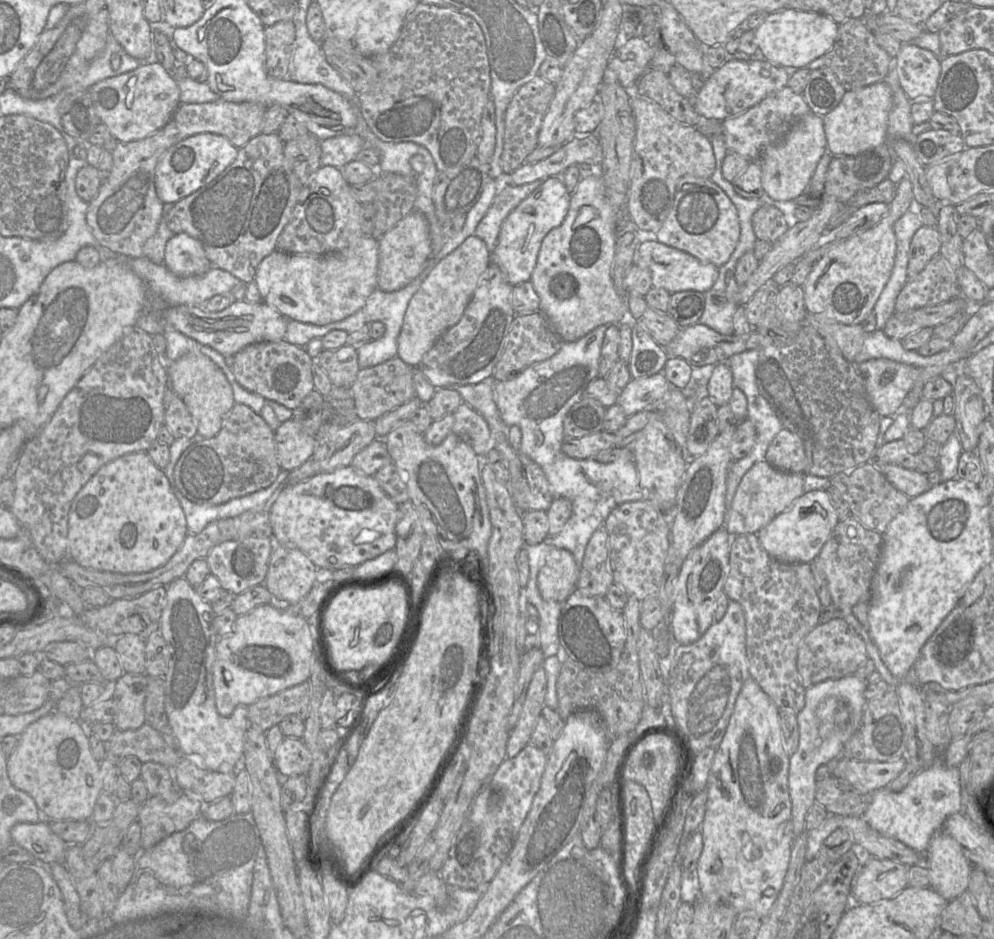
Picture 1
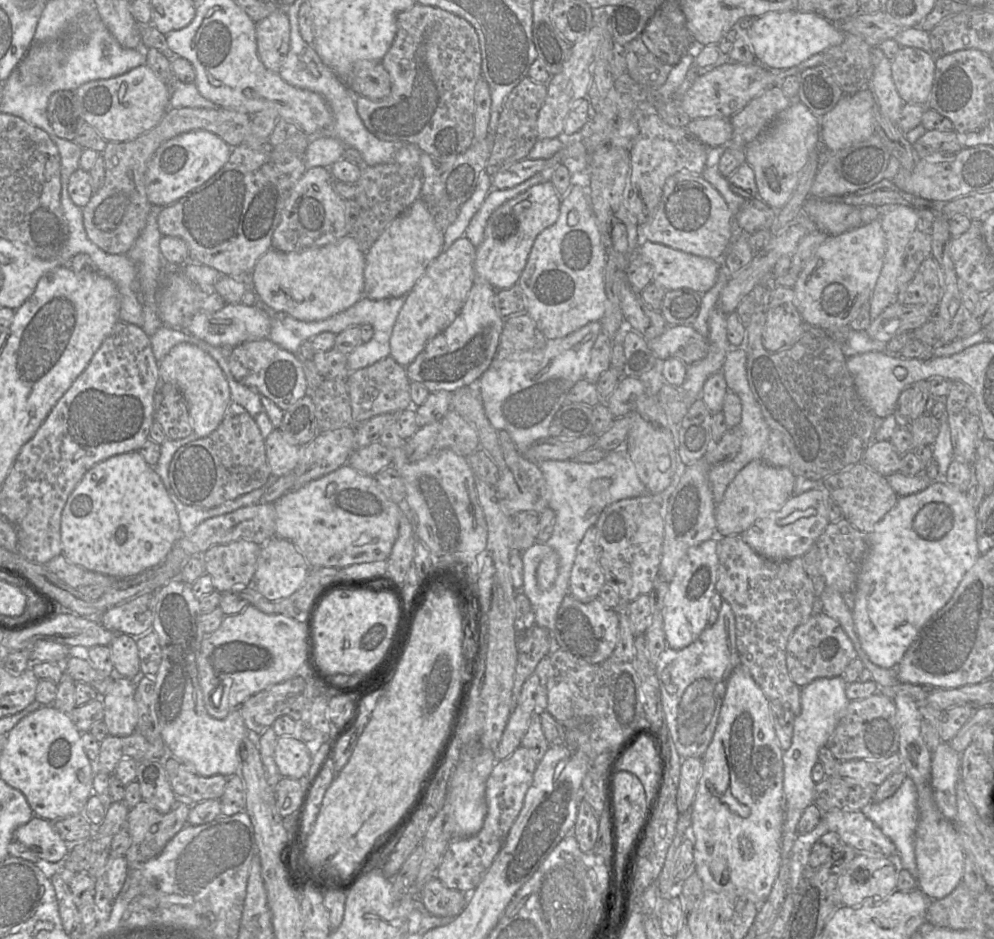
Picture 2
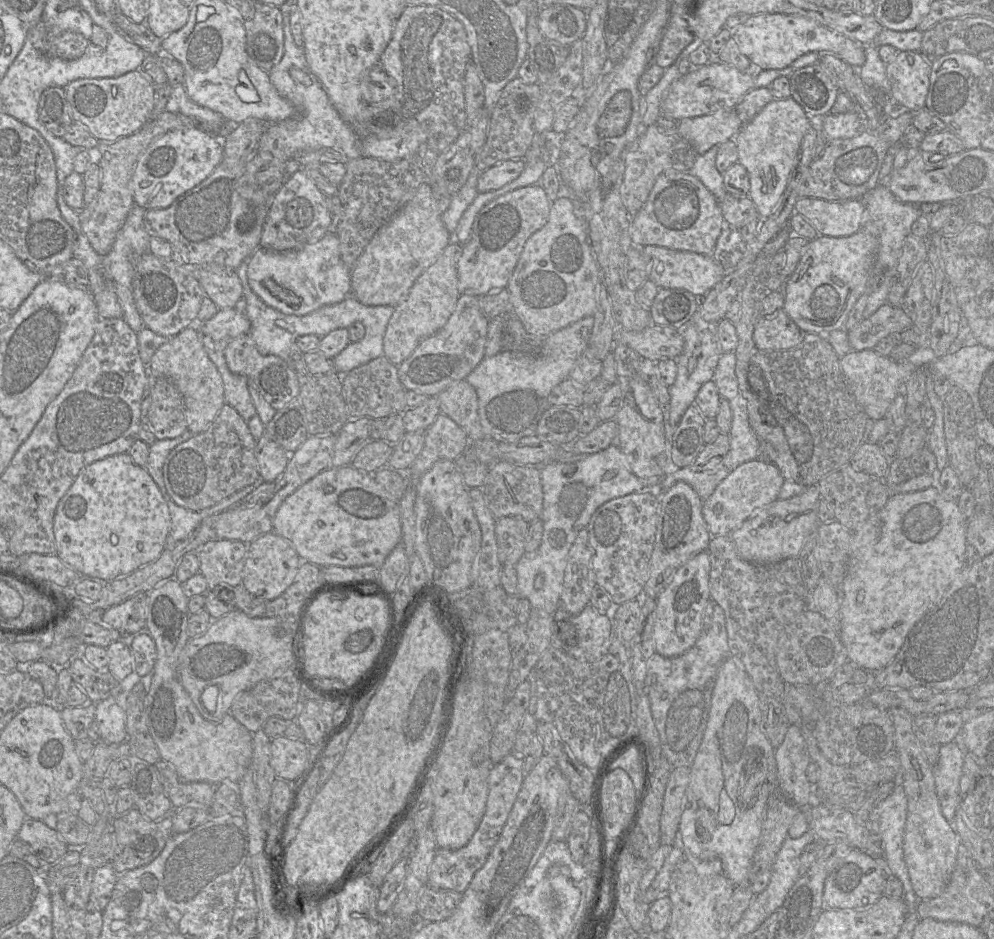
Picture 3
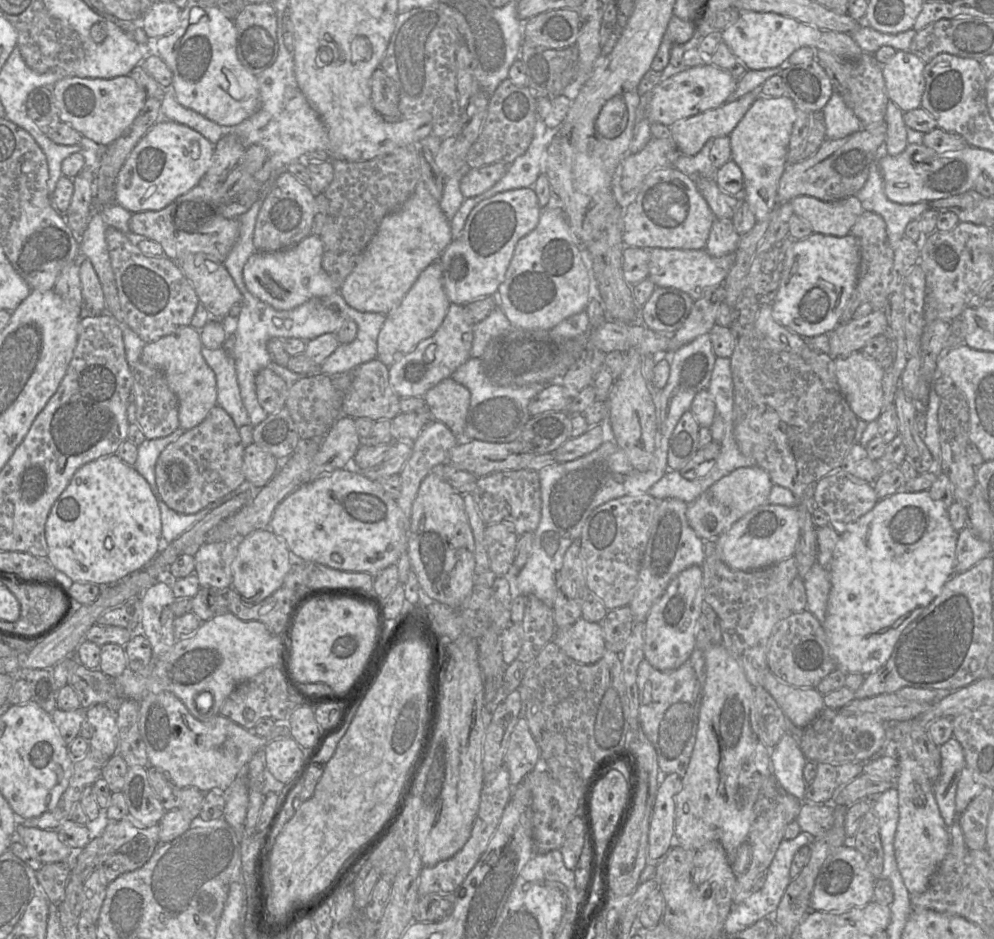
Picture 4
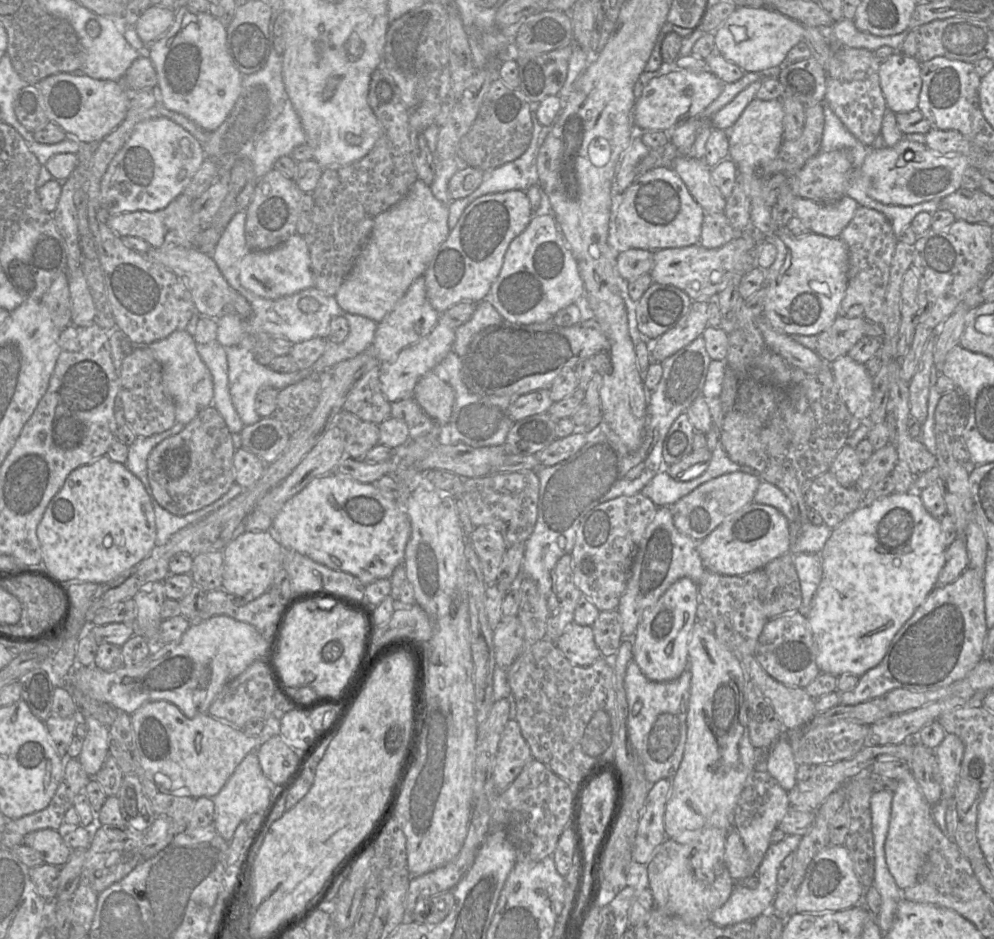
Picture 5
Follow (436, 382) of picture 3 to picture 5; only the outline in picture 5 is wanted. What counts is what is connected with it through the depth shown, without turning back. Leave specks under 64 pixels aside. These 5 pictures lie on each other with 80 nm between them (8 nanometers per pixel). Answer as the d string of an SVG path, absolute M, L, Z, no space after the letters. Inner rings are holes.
M438 321L426 337L401 350L394 362L380 364L379 378L386 399L393 403L397 400L412 398L418 380L427 372L432 371L452 351L455 337L454 328L451 328L443 321Z

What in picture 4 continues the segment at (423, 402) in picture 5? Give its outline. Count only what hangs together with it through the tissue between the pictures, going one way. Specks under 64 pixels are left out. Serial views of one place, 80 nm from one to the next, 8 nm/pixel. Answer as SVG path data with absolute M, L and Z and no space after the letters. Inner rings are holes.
M452 378L443 379L429 389L423 399L430 414L448 426L458 437L463 437L470 404L470 391Z

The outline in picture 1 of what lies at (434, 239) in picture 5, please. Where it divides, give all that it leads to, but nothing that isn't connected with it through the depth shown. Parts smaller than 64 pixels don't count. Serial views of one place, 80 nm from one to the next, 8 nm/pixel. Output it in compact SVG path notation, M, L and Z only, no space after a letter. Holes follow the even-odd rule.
M416 210L387 231L378 240L378 244L377 284L378 289L384 292L394 292L406 287L423 272L432 259L428 222L425 216Z

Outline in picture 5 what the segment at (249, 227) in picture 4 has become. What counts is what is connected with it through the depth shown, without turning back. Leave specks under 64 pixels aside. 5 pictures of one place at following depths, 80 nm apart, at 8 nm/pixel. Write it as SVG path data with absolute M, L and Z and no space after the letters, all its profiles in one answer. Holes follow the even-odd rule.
M246 209L232 216L211 253L229 285L242 294L248 290L240 282L239 263L246 253L251 251L245 239L246 217Z

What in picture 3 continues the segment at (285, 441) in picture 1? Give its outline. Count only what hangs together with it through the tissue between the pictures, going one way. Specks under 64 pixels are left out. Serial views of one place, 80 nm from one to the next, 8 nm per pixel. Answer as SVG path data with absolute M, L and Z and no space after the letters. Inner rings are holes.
M262 436L255 448L261 479L265 482L276 481L284 472L290 453L278 443Z

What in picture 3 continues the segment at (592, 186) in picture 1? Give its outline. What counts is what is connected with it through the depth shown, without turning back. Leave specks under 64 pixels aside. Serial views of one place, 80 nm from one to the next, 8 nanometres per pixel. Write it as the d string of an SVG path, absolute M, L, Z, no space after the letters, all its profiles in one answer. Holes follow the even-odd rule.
M572 198L552 202L548 222L526 241L506 289L510 294L513 314L522 322L530 337L545 337L582 319L593 316L600 292L599 267L592 251L587 224L579 216L579 206Z

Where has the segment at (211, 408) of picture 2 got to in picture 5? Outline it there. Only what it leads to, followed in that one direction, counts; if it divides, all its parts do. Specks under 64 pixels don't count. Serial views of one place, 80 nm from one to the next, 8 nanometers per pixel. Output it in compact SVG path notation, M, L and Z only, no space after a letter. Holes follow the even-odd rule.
M177 330L146 347L162 367L163 382L174 399L176 422L186 425L202 409L212 405L214 397L212 376L197 352L197 343L192 334L186 330Z

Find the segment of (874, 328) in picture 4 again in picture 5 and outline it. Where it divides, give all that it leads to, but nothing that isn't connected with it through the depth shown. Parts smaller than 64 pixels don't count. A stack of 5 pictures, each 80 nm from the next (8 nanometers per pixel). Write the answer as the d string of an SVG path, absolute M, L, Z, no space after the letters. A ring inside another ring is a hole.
M837 316L833 324L820 332L815 352L827 363L847 355L854 344L865 335L867 319Z

